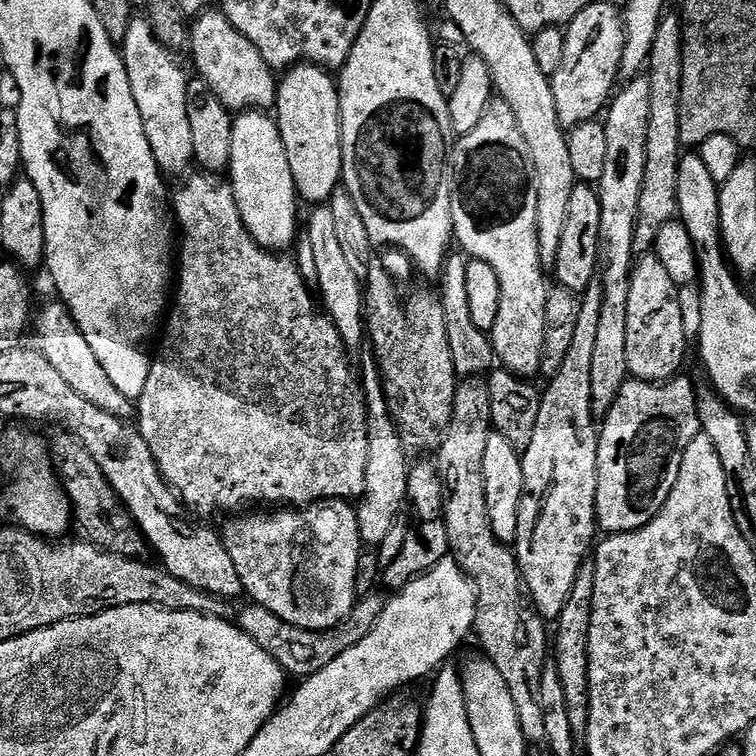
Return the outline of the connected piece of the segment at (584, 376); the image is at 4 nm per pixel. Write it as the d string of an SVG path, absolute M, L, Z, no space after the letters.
M593 282L588 291L583 293L578 310L578 327L574 330L574 342L570 345L566 359L562 361L562 370L551 376L547 381L548 389L543 389L538 406L538 423L534 426L534 439L523 452L528 457L528 464L522 461L522 474L528 472L528 496L522 494L520 499L524 504L524 516L518 516L518 534L514 545L516 565L520 568L520 576L524 580L533 608L548 622L554 622L562 614L566 607L566 598L570 598L570 590L574 590L574 578L578 578L578 570L589 559L590 549L598 536L596 491L600 433L598 418L592 412L590 373L601 315L602 286Z

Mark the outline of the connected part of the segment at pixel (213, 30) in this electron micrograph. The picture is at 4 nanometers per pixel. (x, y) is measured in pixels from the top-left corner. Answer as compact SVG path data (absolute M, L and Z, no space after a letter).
M205 10L190 24L192 30L192 50L190 59L196 63L199 79L204 80L229 112L239 114L249 110L272 110L276 107L277 73L258 54L258 46L238 34L226 18L223 10Z

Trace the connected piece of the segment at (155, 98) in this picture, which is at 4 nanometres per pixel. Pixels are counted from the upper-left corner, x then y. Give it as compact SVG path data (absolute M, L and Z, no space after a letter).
M134 18L130 22L130 30L126 30L126 38L122 41L122 55L130 78L130 90L134 90L134 103L138 106L138 114L142 114L142 126L160 171L169 177L183 177L196 158L190 117L186 115L189 73L184 73L183 66L176 61L179 60L177 53L158 42L152 24L146 18Z

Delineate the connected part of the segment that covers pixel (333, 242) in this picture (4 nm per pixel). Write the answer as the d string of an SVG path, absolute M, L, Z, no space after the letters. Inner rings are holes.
M316 206L311 209L312 217L307 217L306 231L310 234L314 246L315 266L318 269L318 296L323 309L331 316L344 347L349 350L363 349L366 344L366 321L364 318L364 284L354 274L346 259L346 253L338 239L334 214L327 206ZM324 299L324 300L323 300ZM364 344L364 346L363 346Z

